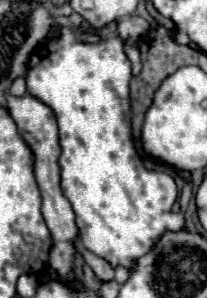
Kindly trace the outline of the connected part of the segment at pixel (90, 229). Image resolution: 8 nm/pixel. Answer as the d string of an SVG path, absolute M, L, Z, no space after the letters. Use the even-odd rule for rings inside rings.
M82 21L80 31L96 35L100 39L96 43L80 41L74 27L58 27L58 35L32 53L24 79L28 93L48 105L56 115L62 149L58 159L60 187L76 215L80 243L88 251L106 259L112 267L124 265L126 269L132 269L136 257L140 257L140 253L148 253L148 249L152 249L152 241L156 241L164 229L184 229L184 217L180 213L170 213L178 197L174 179L162 171L148 171L134 149L130 131L132 67L124 53L124 41L120 39L116 25L118 21L112 21L100 31L94 31L88 21Z

